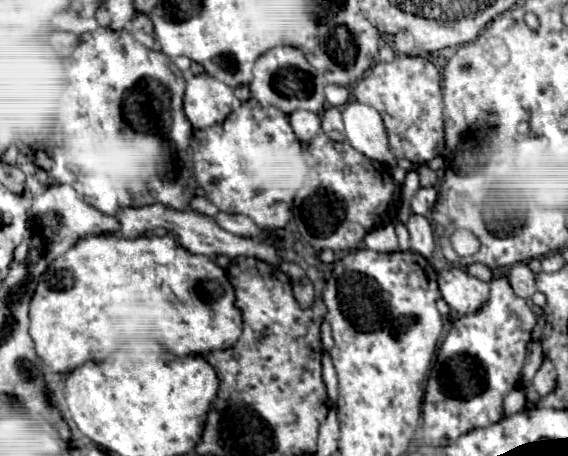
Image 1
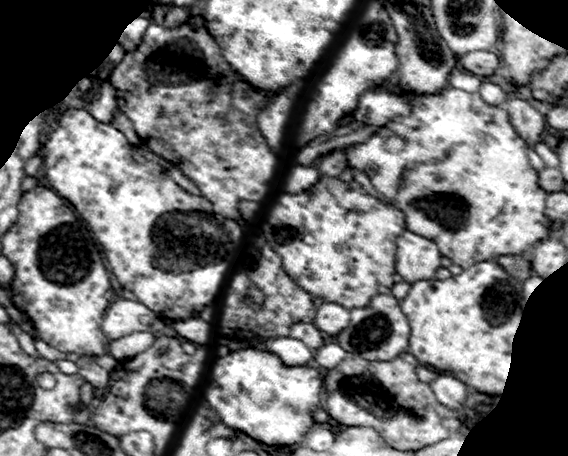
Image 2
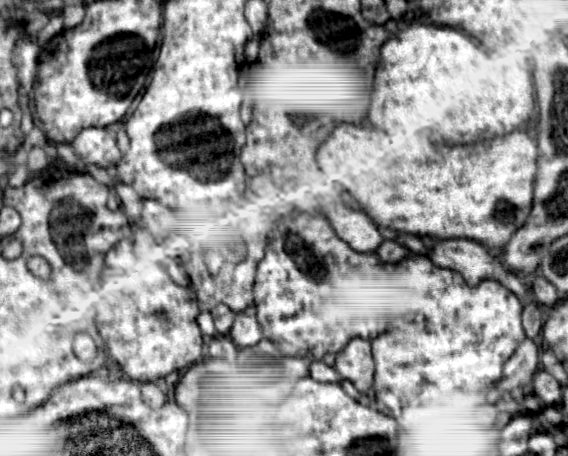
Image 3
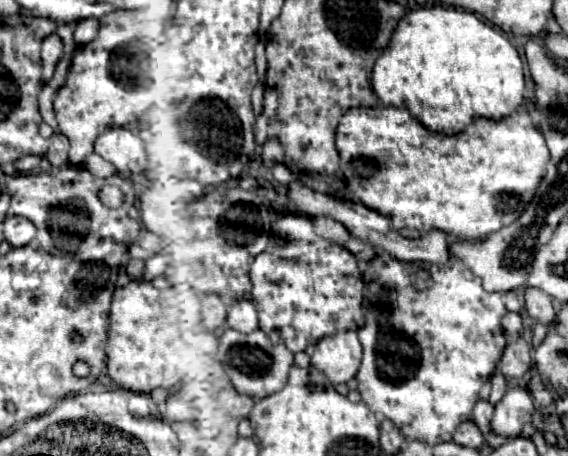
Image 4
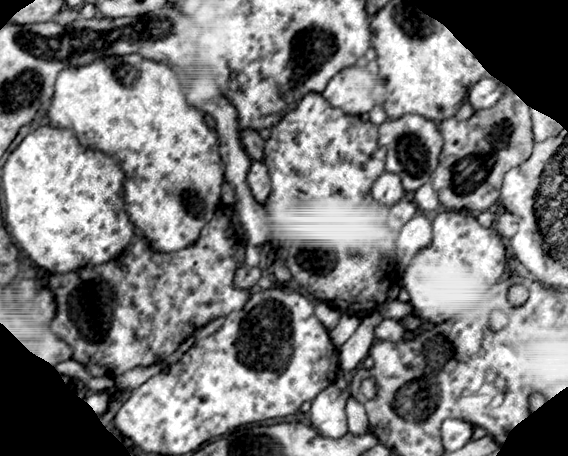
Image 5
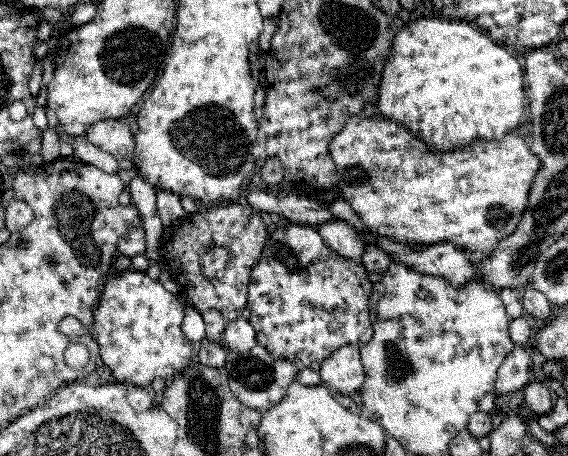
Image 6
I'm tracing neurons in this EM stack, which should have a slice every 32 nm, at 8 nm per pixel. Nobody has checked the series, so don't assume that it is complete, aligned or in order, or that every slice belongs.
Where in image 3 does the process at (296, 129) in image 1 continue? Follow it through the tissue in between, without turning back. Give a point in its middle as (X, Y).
(245, 332)

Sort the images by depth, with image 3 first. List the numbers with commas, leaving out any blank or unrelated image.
3, 6, 2, 5, 4, 1

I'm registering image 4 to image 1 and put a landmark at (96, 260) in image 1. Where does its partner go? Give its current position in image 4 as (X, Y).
(473, 215)

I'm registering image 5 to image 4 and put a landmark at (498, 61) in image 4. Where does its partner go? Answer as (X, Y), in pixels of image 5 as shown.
(24, 172)

